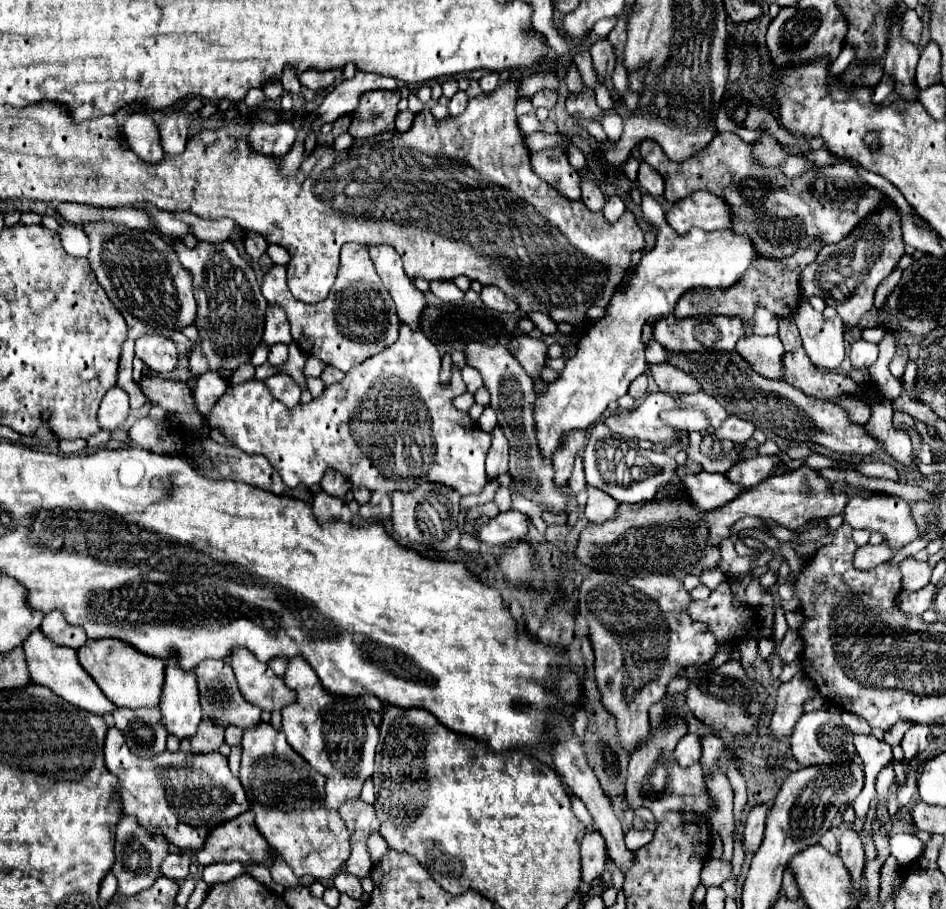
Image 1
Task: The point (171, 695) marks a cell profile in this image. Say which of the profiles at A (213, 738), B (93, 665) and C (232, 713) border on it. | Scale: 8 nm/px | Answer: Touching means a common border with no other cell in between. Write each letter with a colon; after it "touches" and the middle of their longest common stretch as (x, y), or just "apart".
A: touches (196, 731)
B: touches (164, 683)
C: touches (198, 693)

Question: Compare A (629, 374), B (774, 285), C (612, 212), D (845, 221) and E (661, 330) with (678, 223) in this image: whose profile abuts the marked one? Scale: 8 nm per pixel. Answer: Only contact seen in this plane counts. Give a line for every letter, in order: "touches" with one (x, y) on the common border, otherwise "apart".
A: touches (690, 229)
B: apart
C: apart
D: touches (714, 195)
E: apart

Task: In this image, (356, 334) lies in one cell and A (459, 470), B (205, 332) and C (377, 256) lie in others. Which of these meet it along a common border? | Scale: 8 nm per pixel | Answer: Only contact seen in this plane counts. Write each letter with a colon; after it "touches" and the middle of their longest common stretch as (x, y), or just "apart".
A: touches (378, 352)
B: touches (262, 294)
C: touches (384, 285)

